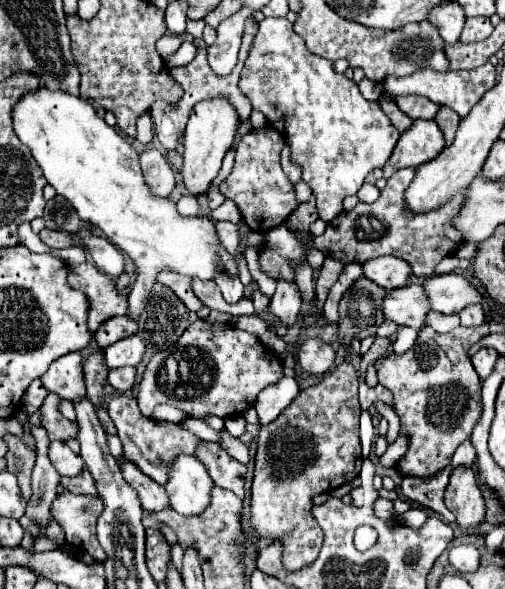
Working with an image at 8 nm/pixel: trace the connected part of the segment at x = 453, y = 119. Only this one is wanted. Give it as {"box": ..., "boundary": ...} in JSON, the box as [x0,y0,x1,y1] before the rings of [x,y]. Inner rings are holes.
{"box":[435,106,461,144],"boundary":[[[439,106],[439,112],[435,116],[435,122],[437,122],[437,126],[441,128],[441,132],[445,136],[445,144],[451,144],[451,140],[455,138],[455,128],[457,128],[459,120],[461,118],[455,112],[451,112],[451,108]]]}

